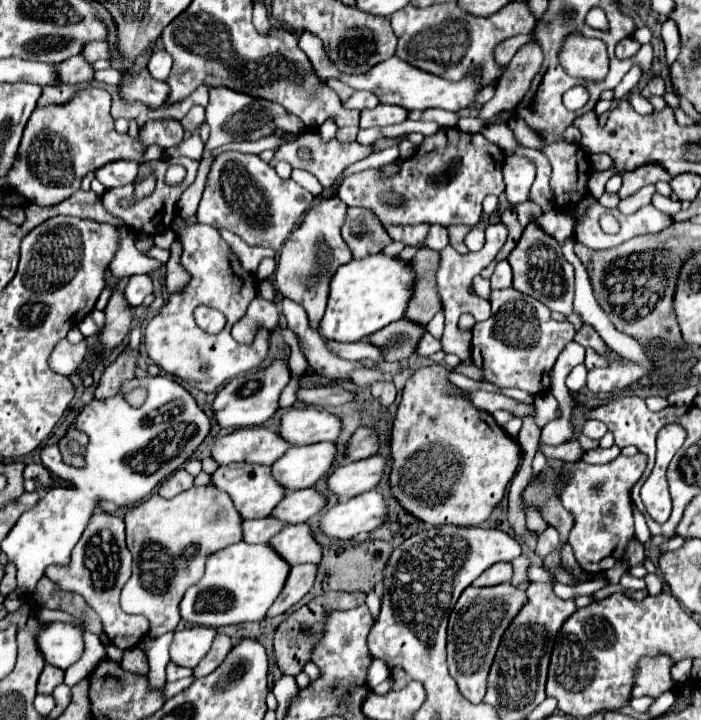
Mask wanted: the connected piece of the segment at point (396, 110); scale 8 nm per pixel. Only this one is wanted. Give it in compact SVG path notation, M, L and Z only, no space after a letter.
M378 104L372 110L362 110L360 118L360 128L370 128L370 126L390 126L390 124L400 124L408 118L408 110L394 106L394 104Z

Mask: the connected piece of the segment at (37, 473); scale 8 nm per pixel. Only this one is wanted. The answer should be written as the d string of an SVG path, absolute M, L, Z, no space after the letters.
M28 464L26 468L24 468L24 478L34 478L34 480L38 480L42 486L52 486L52 478L50 478L50 474L48 474L48 470L42 466L42 464Z

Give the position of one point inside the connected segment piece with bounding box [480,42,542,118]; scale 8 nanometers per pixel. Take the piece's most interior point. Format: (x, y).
(512, 86)

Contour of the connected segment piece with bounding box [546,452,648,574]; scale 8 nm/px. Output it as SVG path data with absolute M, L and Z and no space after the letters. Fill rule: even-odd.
M634 454L634 456L618 456L616 460L602 464L602 466L592 466L582 460L572 462L562 462L548 458L546 466L552 468L554 475L558 475L561 470L565 478L565 483L556 484L556 492L562 506L572 512L574 516L574 528L570 532L568 544L574 550L574 556L582 570L586 574L600 574L608 568L614 568L616 562L624 560L626 546L634 538L634 518L632 518L632 498L630 490L632 486L640 480L644 468L646 468L648 456L646 454ZM600 486L598 492L592 488ZM604 558L612 558L616 562L602 562Z

